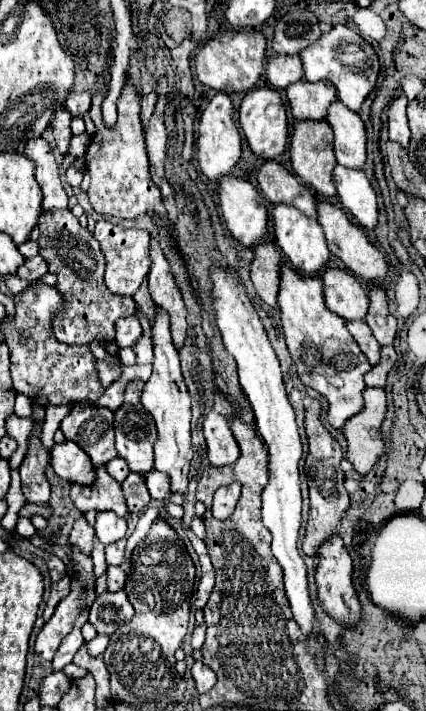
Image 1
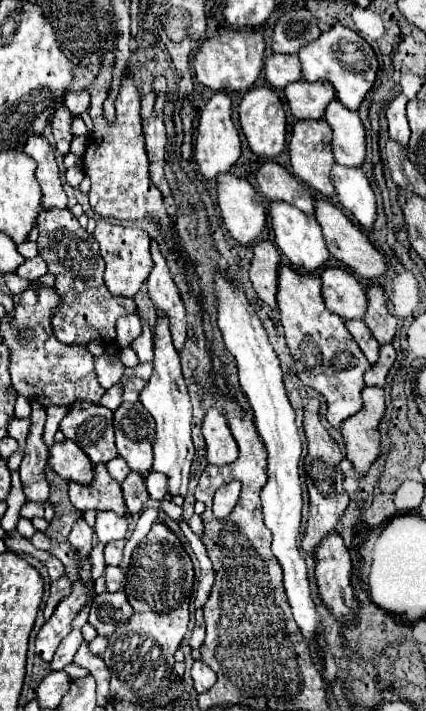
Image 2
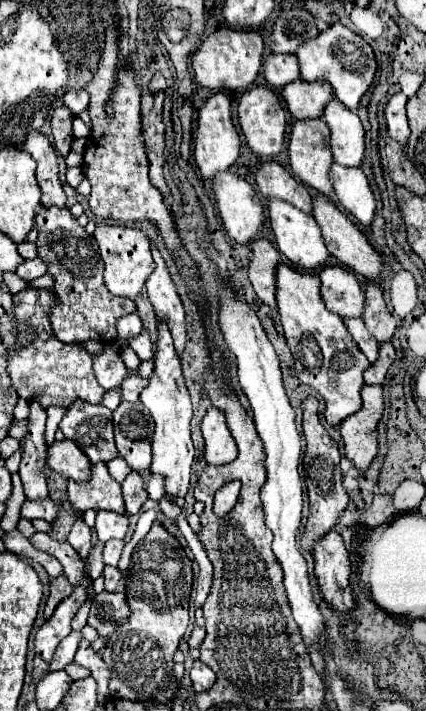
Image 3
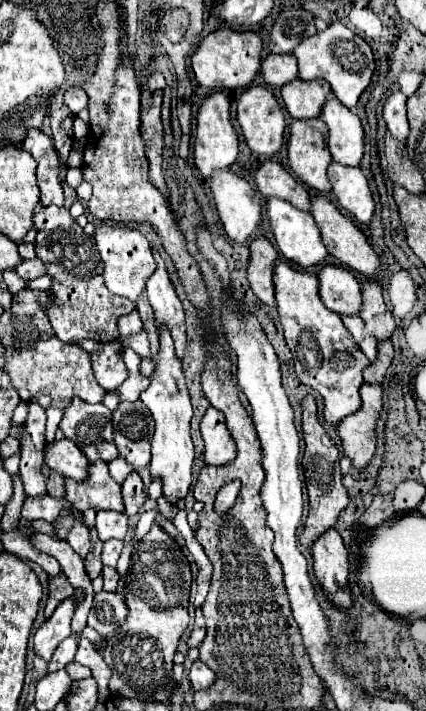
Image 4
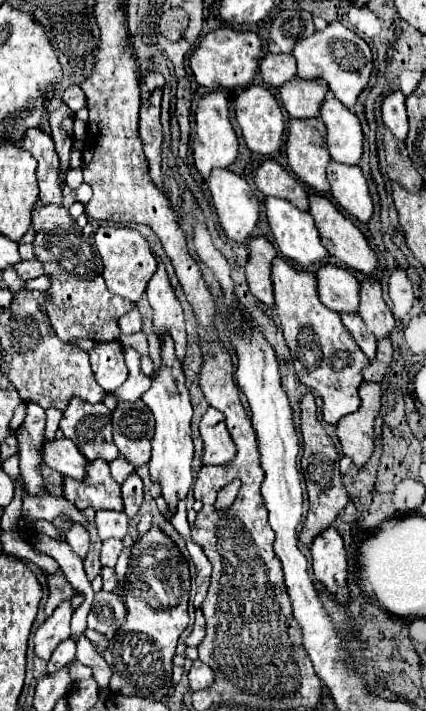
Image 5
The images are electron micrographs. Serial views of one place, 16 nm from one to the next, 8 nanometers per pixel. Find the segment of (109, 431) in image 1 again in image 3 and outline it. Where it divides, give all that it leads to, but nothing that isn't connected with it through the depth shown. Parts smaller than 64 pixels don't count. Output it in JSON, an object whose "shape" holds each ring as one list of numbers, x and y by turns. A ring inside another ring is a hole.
{"shape":[[74,400,60,422,60,430,68,440,80,446,92,464,110,462,118,456,114,446,112,410,102,404]]}

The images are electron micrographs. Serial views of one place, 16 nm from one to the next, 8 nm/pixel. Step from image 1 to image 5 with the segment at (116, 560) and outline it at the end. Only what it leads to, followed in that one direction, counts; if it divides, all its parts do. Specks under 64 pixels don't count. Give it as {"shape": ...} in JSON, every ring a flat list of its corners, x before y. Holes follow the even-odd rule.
{"shape":[[106,540,104,546,102,546,102,552,100,552,100,560,104,566,116,566,116,560,120,556,120,550,122,550,122,540]]}

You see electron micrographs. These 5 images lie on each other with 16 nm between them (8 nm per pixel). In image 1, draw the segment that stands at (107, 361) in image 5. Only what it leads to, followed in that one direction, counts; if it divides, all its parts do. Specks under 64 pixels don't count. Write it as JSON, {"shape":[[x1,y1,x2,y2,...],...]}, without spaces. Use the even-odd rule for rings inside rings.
{"shape":[[96,360,96,364,98,364,98,372,100,372,100,382,102,382,104,388,110,386,110,384,120,376,120,372,122,372,122,366,112,368,112,366,108,366,108,364,102,362,102,360]]}

